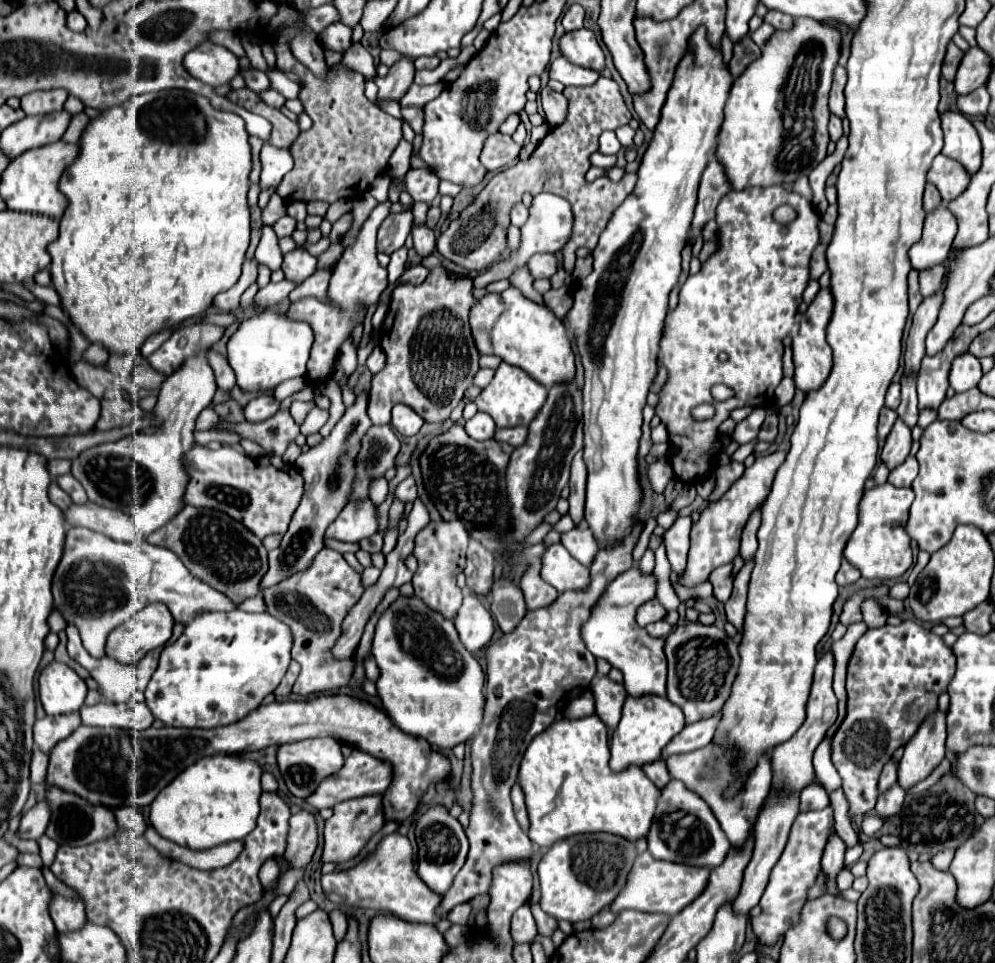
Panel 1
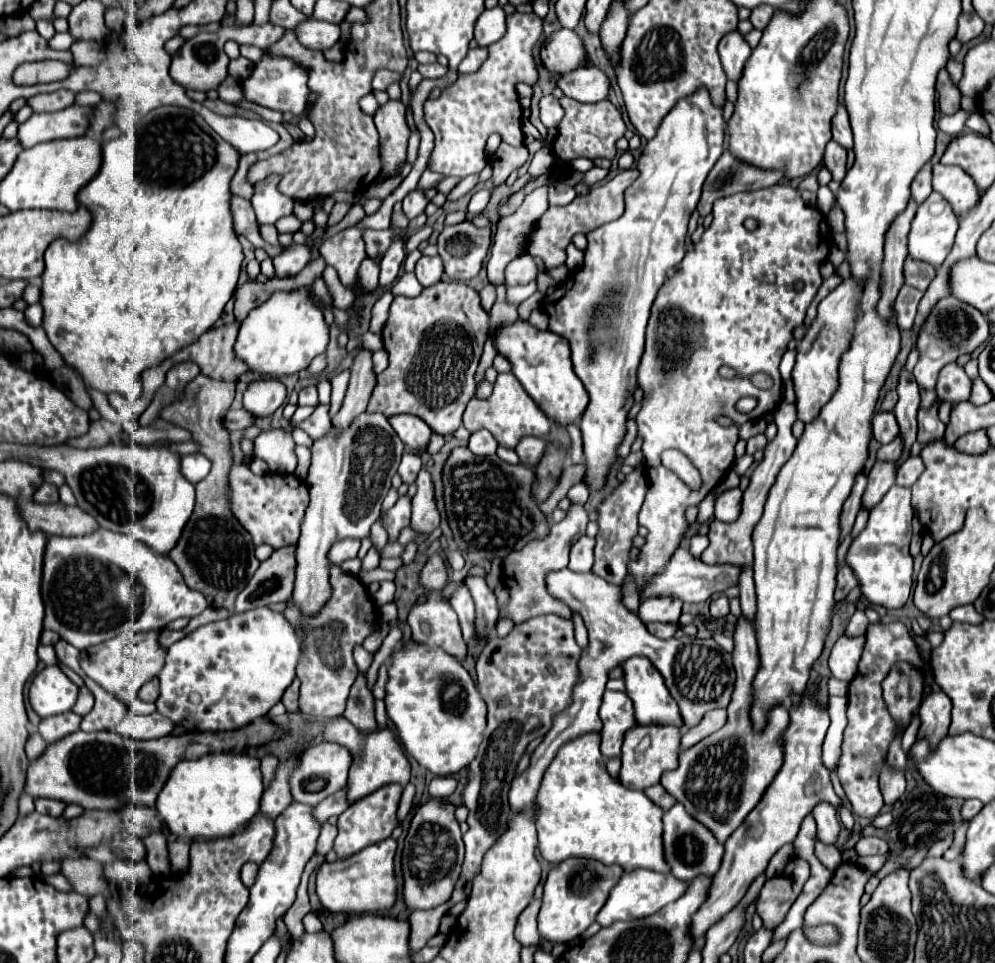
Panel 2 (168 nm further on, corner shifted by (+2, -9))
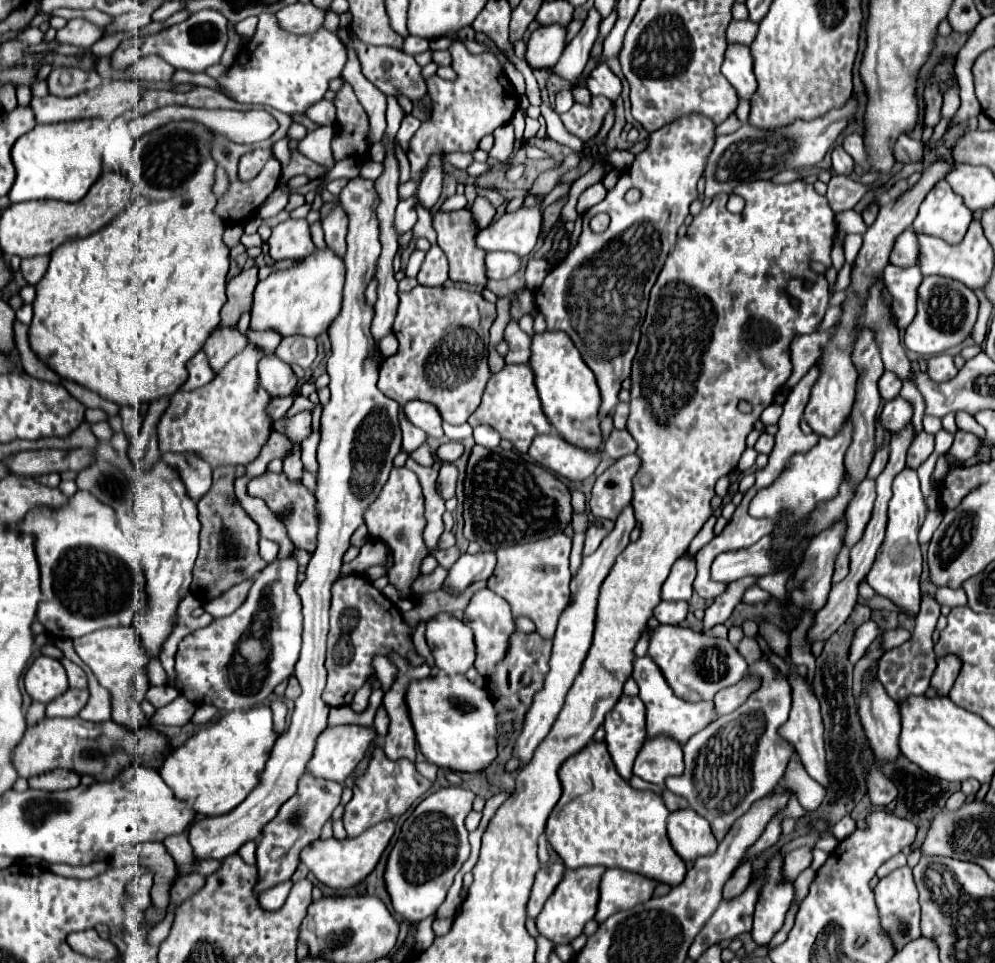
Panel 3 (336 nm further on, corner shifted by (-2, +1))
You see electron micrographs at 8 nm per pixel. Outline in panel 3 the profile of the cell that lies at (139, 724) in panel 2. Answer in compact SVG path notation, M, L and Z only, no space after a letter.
M179 695L175 701L171 701L167 707L157 709L153 723L163 723L163 725L185 725L191 721L197 705L189 703L183 695Z

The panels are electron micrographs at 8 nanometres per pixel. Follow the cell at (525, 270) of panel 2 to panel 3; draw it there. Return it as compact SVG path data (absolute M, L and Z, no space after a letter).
M495 251L485 255L485 275L487 279L507 279L521 267L521 261L515 253Z

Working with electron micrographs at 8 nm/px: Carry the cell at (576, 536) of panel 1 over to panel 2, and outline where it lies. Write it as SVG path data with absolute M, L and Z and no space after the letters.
M583 535L571 547L569 569L575 571L575 573L587 573L587 571L591 571L591 565L593 565L593 547L595 547L595 539Z

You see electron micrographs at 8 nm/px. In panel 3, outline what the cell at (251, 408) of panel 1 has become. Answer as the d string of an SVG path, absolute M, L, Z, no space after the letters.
M267 355L259 361L259 385L273 397L291 395L297 387L297 375L289 363L283 363L277 355Z

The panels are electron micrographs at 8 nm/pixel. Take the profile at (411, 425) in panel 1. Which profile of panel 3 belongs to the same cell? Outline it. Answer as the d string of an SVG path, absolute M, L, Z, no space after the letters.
M409 401L403 407L407 419L421 427L429 437L443 437L443 429L441 429L441 413L433 407L433 403L427 401Z

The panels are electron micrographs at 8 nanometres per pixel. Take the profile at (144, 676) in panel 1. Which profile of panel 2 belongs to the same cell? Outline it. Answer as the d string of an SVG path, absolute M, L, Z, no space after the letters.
M159 679L147 681L139 691L139 699L143 699L143 701L155 701L157 695L159 695Z

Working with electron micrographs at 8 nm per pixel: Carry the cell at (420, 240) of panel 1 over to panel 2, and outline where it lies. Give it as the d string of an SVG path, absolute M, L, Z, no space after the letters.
M423 255L415 265L415 275L417 275L417 279L423 287L431 287L437 281L441 281L441 277L443 277L441 257L439 255L435 255L435 257L425 257Z

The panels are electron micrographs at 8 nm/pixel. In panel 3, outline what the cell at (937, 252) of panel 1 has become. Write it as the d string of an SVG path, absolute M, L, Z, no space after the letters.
M939 181L923 199L919 215L913 221L913 231L955 245L961 243L971 221L973 213L963 205L963 199L953 193L947 181Z

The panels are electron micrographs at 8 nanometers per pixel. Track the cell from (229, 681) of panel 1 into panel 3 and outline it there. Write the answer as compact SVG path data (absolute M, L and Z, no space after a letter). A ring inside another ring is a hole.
M285 557L285 559L277 559L269 563L253 581L253 587L243 607L239 607L235 613L223 619L211 621L209 627L191 633L179 643L179 651L175 657L179 695L185 695L189 701L197 705L203 705L203 703L215 705L221 711L245 711L249 707L261 705L283 679L293 675L295 663L299 659L299 651L301 651L301 629L303 629L301 599L295 591L297 569L299 565L295 557ZM255 615L257 615L257 627L253 625L253 637L251 637L247 635L247 629L255 621Z

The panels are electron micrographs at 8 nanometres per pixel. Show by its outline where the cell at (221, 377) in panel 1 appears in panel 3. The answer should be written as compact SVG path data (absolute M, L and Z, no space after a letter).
M247 265L237 277L227 281L227 303L221 311L221 327L223 325L237 325L239 315L251 309L253 291L257 285L257 265Z

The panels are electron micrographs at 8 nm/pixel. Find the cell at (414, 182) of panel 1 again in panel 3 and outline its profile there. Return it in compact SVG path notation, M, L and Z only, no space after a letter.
M409 197L409 199L401 201L401 203L397 205L397 211L395 211L397 237L401 237L401 235L405 235L407 231L411 231L411 229L413 229L413 225L415 225L415 221L417 221L415 201L413 201L413 197Z

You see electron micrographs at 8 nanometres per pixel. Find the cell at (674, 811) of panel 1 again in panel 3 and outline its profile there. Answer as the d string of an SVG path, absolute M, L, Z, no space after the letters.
M679 809L669 815L667 837L673 849L685 861L695 861L701 855L711 855L717 849L717 839L711 827L693 809Z

